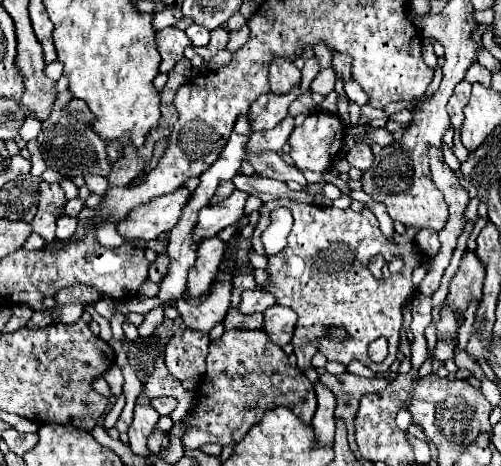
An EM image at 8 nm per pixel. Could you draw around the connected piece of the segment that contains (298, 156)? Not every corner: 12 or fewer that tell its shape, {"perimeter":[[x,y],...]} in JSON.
{"perimeter":[[312,113],[292,131],[302,171],[326,171],[340,153],[338,115]]}

